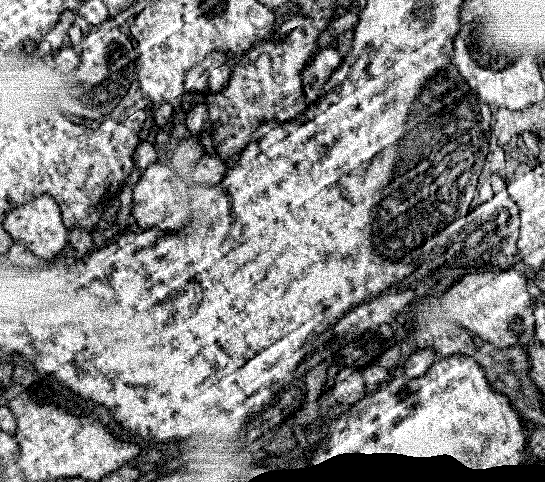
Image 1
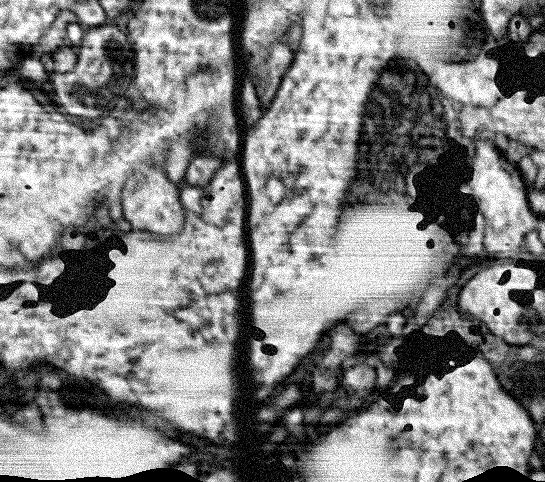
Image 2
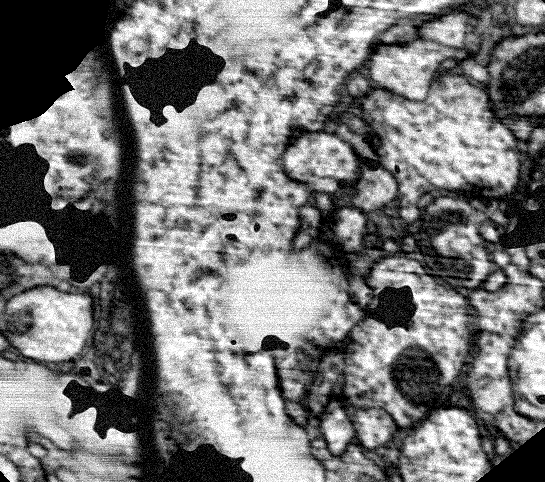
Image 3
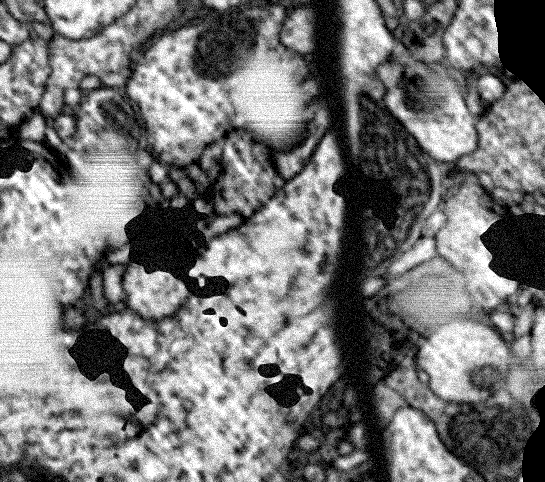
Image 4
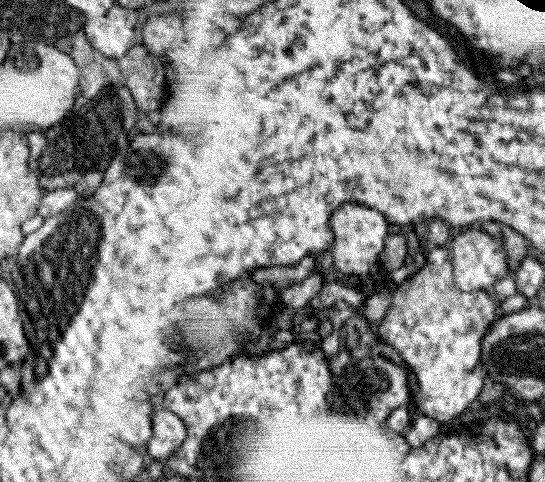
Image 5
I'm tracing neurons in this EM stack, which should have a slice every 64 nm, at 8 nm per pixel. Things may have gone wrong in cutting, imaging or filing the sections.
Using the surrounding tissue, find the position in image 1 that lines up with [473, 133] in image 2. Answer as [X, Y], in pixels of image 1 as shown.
[509, 139]

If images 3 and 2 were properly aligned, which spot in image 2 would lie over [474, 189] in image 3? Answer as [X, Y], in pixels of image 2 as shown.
[47, 102]

